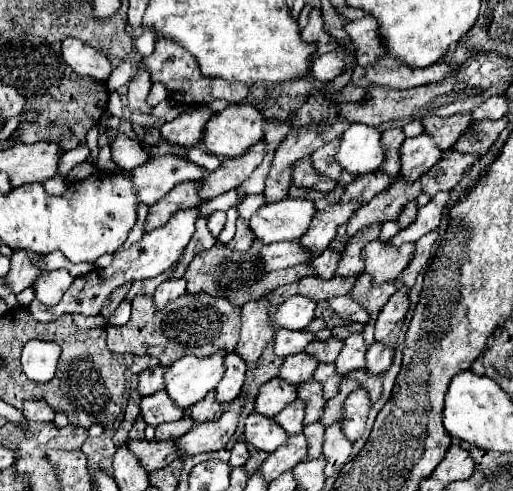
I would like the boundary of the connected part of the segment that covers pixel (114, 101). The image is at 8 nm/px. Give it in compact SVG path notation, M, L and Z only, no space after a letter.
M117 92L109 94L107 111L120 119L124 118L122 101Z

